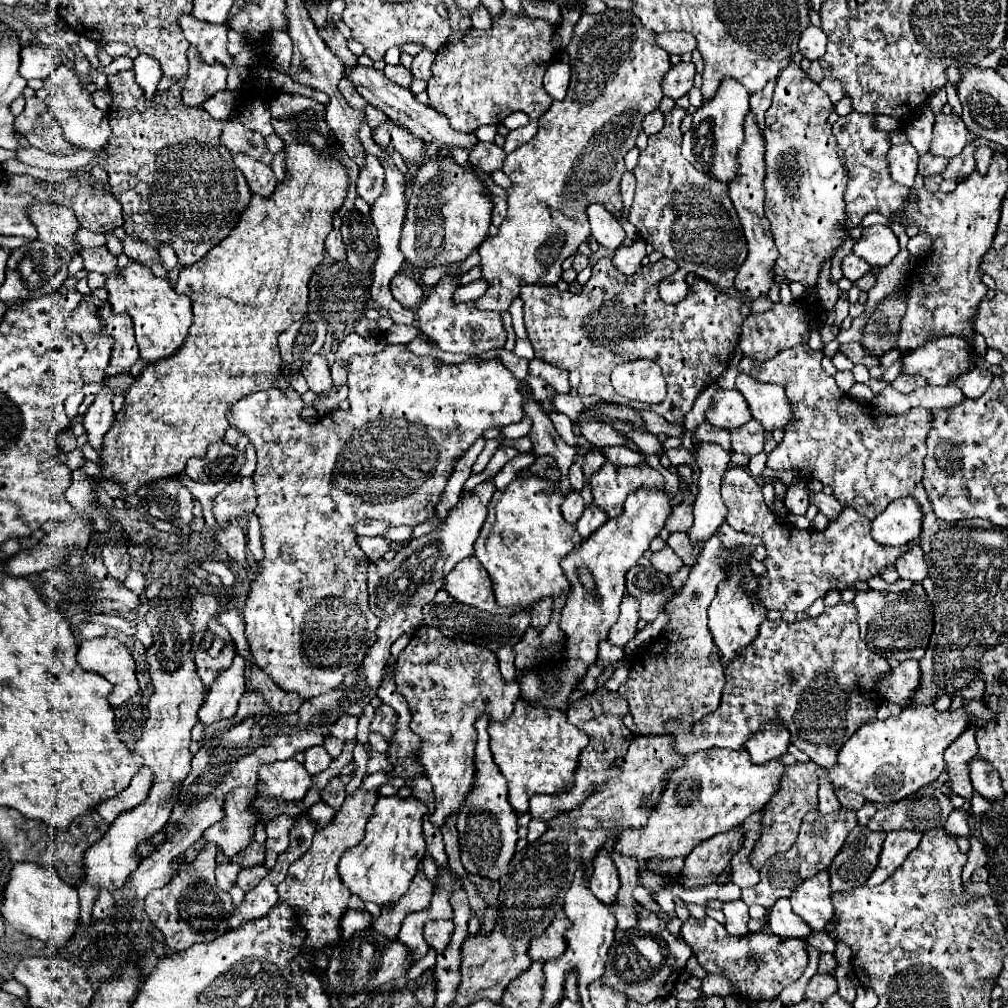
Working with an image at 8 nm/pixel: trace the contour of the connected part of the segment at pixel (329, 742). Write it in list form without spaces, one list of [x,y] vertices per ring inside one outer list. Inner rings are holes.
[[[327,735],[325,741],[323,741],[323,749],[325,749],[331,757],[339,757],[343,745],[345,745],[345,741],[341,741],[341,739],[337,739],[337,737],[331,737],[331,735]]]

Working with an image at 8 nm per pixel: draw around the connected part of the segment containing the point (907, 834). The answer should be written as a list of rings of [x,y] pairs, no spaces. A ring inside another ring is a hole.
[[[891,831],[891,833],[887,833],[887,839],[885,839],[881,855],[879,855],[877,869],[869,877],[867,885],[883,883],[905,861],[907,853],[913,851],[913,847],[919,841],[921,841],[919,831]]]

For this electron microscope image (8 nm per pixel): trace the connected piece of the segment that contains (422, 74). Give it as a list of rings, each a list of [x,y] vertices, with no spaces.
[[[423,49],[419,55],[415,55],[413,65],[411,65],[411,73],[415,79],[429,79],[435,55],[437,55],[435,51],[427,51],[427,49]]]

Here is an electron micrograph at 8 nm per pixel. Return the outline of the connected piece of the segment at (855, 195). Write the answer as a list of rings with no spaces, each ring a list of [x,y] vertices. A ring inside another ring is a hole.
[[[851,111],[849,115],[839,117],[833,123],[833,133],[839,141],[839,147],[845,153],[845,165],[849,171],[849,183],[847,183],[847,191],[845,191],[847,219],[843,223],[843,229],[851,229],[851,227],[859,225],[861,219],[871,211],[889,215],[889,213],[893,213],[893,209],[901,209],[901,197],[905,197],[905,193],[909,193],[909,189],[905,189],[903,185],[899,185],[891,179],[889,161],[887,161],[887,153],[891,149],[889,131],[881,131],[875,127],[875,115],[873,113],[863,115],[863,113]]]

